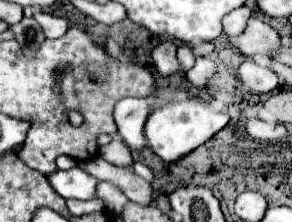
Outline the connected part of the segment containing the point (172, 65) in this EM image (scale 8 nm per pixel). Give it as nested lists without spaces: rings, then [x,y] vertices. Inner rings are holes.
[[[161,43],[153,49],[153,63],[157,71],[163,77],[175,75],[179,71],[179,59],[177,59],[177,47],[173,43]]]

